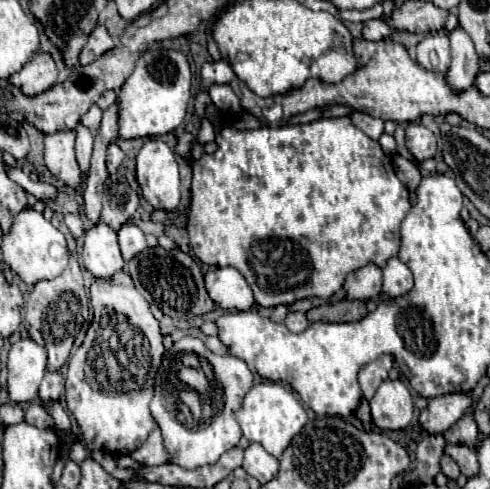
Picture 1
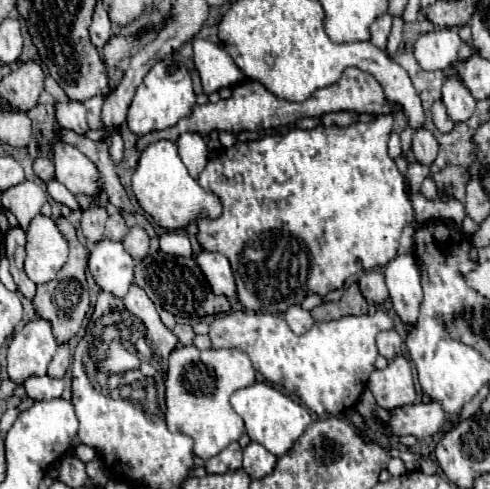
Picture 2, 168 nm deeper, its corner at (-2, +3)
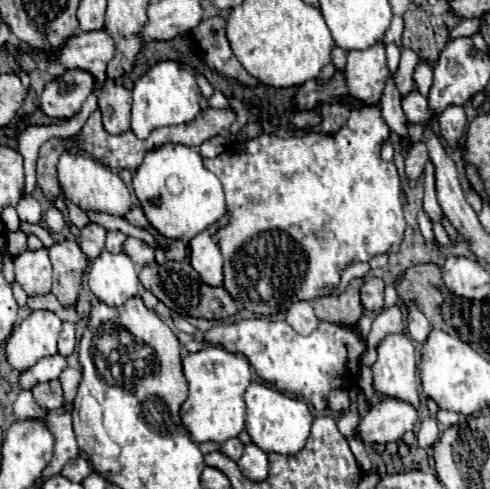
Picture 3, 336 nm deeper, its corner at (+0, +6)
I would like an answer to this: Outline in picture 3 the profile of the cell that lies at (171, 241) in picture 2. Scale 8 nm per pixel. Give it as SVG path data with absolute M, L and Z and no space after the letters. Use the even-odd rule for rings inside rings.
M172 240L166 246L166 258L168 260L184 260L188 256L188 244L184 244L182 240Z

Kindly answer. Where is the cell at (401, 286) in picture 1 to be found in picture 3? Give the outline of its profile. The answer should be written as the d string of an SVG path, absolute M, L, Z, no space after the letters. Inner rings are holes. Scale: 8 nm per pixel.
M414 300L406 302L406 310L408 310L408 332L416 342L424 342L430 334L430 322L426 320L426 316L416 308Z

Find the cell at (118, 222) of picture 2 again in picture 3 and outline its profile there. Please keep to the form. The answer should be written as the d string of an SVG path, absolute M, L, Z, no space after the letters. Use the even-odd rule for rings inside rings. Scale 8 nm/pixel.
M108 232L108 236L106 236L106 250L120 252L124 240L126 240L126 236L122 232Z

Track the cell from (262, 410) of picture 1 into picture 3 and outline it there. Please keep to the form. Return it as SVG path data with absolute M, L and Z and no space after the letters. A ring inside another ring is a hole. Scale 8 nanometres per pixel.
M252 382L244 392L244 404L246 404L246 432L250 434L252 442L260 446L264 452L290 456L304 448L312 426L312 414L304 400L286 396L280 390L270 388L266 384Z

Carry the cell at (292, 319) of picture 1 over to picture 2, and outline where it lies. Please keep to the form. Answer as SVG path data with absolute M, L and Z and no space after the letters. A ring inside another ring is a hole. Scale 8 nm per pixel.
M294 305L294 307L290 307L288 311L286 311L286 323L288 323L288 327L296 333L296 335L302 335L302 333L306 333L312 325L314 325L314 319L312 319L312 315L310 315L310 311L306 311L306 309L302 309L300 305Z

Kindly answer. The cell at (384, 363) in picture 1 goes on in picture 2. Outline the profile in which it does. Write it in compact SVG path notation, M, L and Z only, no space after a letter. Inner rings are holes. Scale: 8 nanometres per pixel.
M388 329L388 331L380 331L376 335L376 347L378 347L378 353L384 355L388 361L400 351L402 347L402 337L396 329Z

